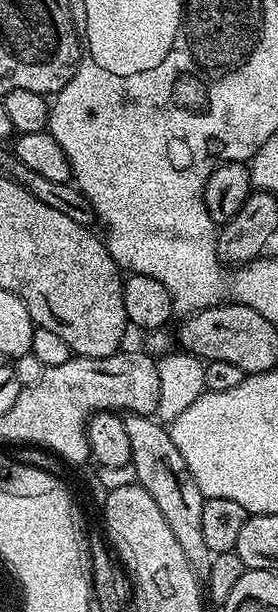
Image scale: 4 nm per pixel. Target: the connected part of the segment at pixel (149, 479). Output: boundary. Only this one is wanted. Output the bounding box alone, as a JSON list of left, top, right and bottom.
[124,416,213,578]

